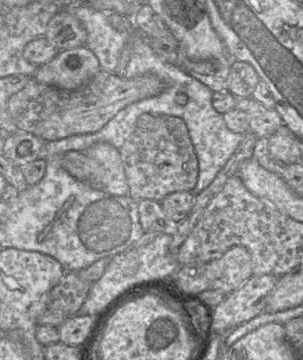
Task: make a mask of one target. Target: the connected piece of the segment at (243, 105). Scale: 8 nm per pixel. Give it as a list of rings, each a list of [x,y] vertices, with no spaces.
[[[252,97],[238,99],[235,108],[247,114],[249,132],[257,138],[269,136],[283,125],[283,120],[275,108],[266,108]]]

